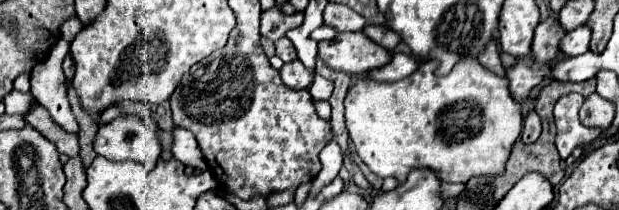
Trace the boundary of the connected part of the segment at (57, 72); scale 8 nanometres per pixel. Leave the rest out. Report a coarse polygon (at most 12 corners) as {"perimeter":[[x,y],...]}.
{"perimeter":[[61,39],[33,67],[31,93],[69,133],[79,123],[69,105]]}

